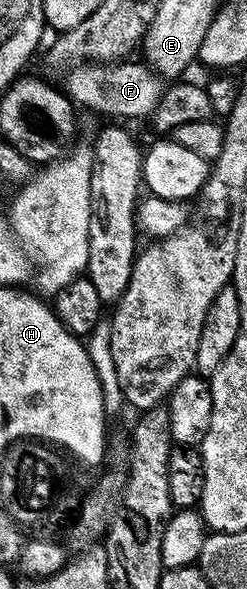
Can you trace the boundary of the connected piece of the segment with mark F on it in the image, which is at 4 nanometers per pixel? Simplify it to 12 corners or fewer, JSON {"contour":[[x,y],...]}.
{"contour":[[146,64],[72,70],[76,106],[150,118],[165,81]]}

